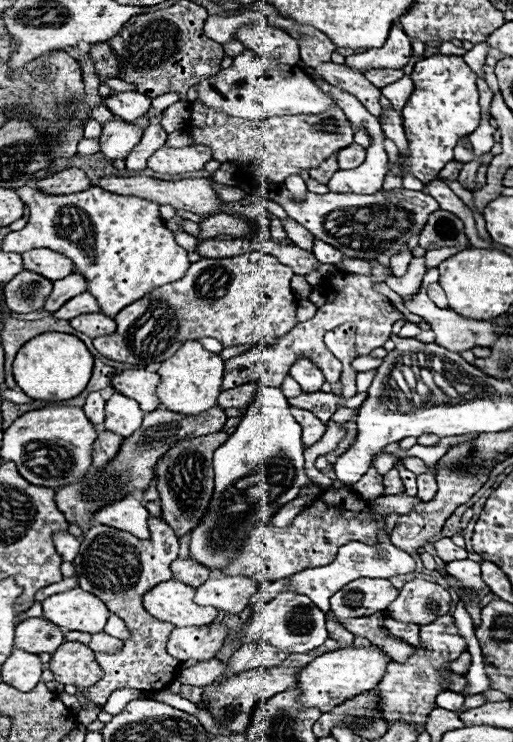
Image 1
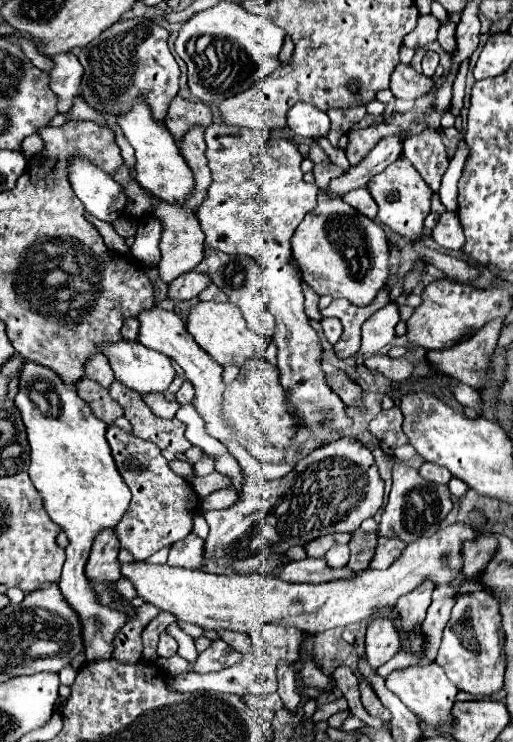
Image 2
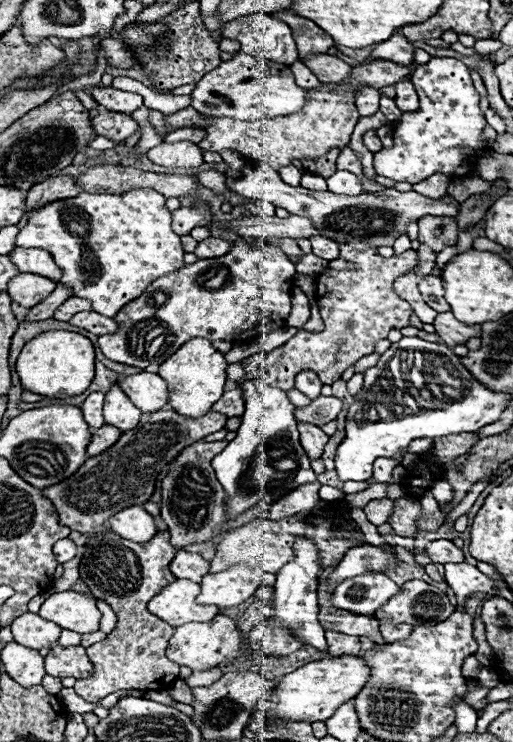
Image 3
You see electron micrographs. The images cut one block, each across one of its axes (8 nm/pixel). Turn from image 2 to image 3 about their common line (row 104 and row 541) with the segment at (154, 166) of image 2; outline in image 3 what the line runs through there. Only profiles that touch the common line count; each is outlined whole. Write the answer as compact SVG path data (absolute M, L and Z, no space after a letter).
M130 506L122 512L116 512L108 520L108 526L114 534L138 544L152 540L152 536L156 536L158 532L154 526L154 518L142 506Z

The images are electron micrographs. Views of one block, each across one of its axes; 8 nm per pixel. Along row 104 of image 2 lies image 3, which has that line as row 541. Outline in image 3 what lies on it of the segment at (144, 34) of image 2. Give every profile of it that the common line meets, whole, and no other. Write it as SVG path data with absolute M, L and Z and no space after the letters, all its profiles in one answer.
M106 532L92 536L82 548L80 578L90 592L108 602L118 616L116 630L112 630L104 642L86 648L94 670L88 678L78 678L74 684L74 692L86 702L98 704L116 690L160 690L178 678L180 666L164 656L174 628L146 608L160 588L176 580L170 572L170 560L174 558L176 548L170 544L168 534L170 532L158 532L150 542L136 544L114 532Z

